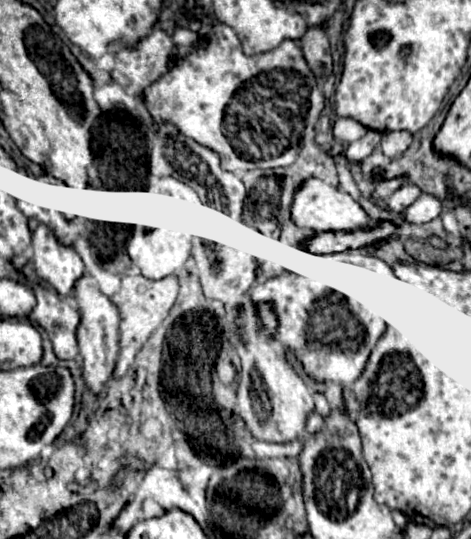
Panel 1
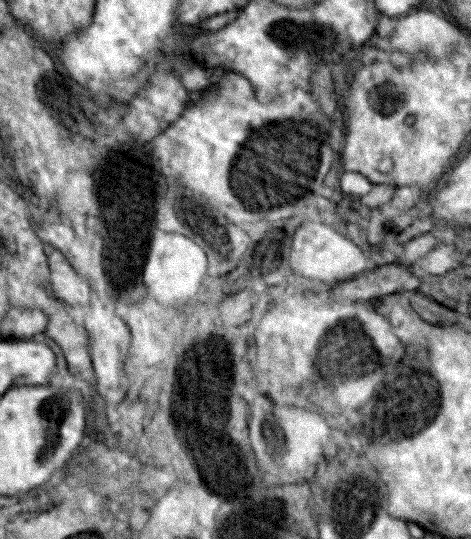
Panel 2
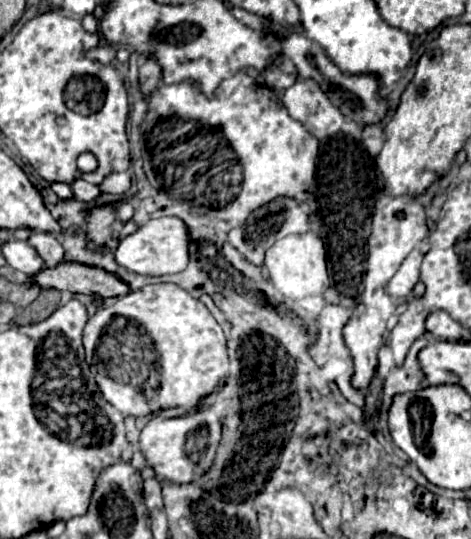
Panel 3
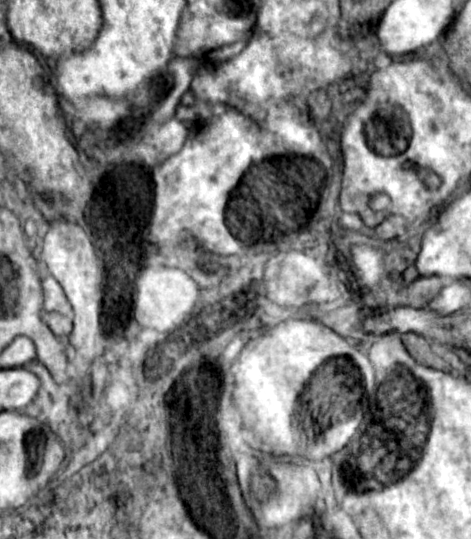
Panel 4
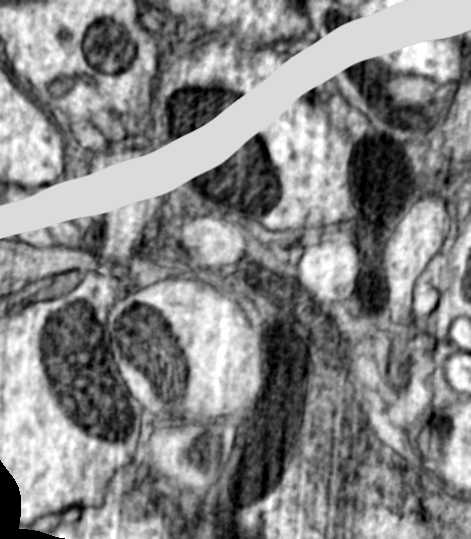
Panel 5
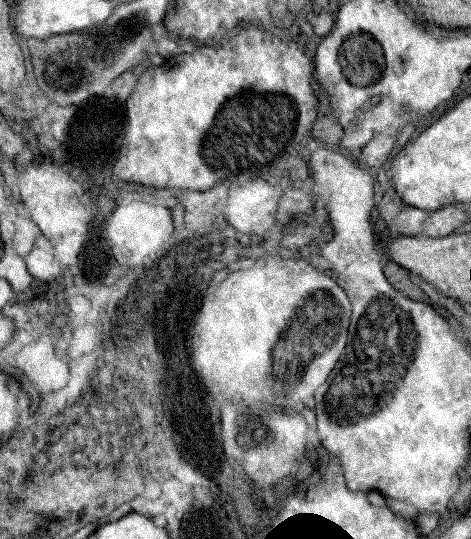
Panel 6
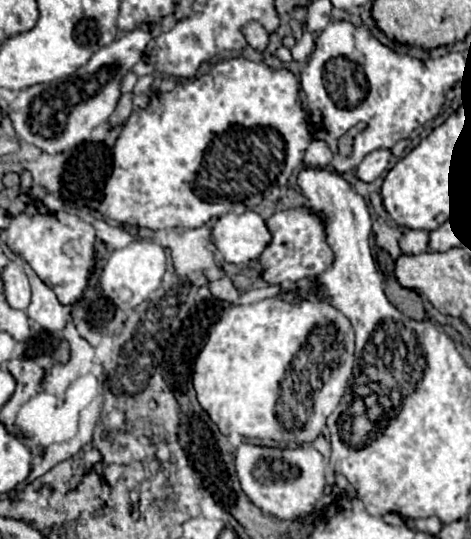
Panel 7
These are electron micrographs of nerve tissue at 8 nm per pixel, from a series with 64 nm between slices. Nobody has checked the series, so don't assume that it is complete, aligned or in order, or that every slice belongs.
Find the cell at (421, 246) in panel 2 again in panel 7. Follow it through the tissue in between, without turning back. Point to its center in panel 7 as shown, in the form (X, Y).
(414, 242)

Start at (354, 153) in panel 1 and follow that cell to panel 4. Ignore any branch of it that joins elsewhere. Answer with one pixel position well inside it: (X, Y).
(392, 228)

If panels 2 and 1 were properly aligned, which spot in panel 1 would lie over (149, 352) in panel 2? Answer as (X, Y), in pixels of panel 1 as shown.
(136, 323)

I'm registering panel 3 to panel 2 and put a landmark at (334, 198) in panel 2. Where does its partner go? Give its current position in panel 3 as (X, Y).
(136, 198)

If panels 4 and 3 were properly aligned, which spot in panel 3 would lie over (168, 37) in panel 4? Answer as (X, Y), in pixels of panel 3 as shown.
(307, 4)

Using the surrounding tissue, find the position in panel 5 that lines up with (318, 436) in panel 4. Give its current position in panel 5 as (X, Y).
(156, 386)

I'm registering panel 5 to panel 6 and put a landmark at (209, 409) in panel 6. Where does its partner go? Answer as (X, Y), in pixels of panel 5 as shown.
(246, 435)

